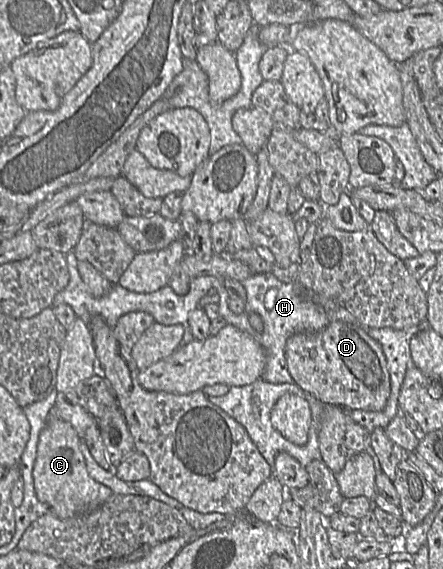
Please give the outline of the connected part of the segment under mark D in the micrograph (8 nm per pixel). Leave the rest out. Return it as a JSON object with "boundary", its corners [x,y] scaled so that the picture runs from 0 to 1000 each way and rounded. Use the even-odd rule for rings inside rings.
{"boundary":[[[745,564],[716,583],[670,583],[648,596],[648,649],[688,689],[727,708],[781,721],[860,722],[880,696],[880,659],[874,634],[853,599],[810,568]]]}

